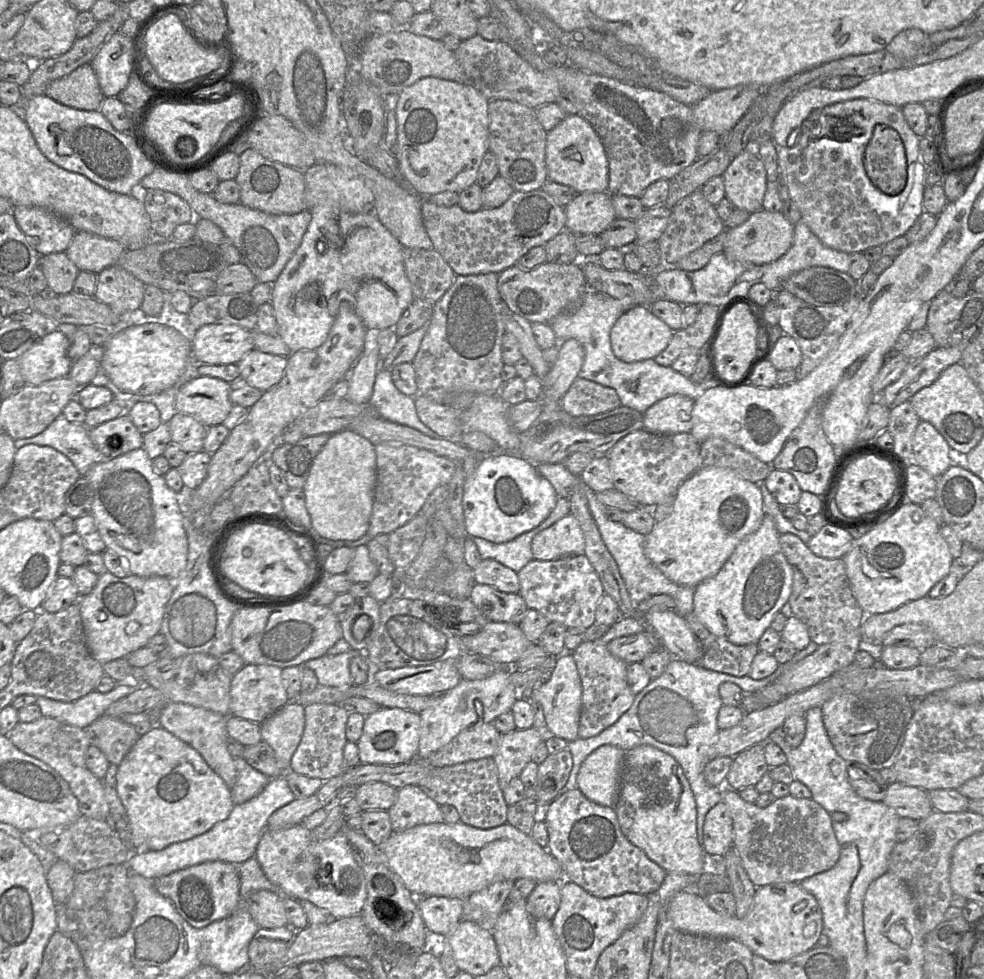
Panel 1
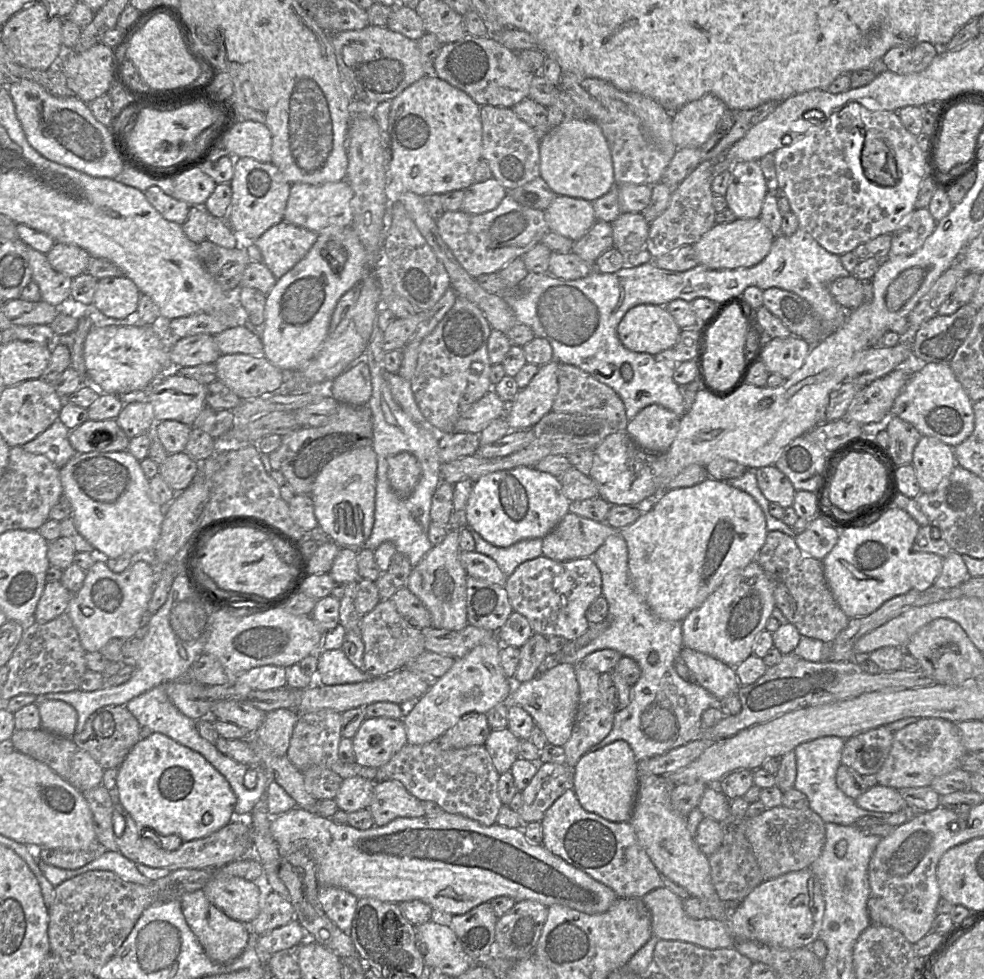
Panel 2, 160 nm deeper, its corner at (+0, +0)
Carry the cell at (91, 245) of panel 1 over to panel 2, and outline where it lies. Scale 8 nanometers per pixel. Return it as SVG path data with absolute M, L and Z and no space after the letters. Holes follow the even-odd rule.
M55 243L46 257L54 270L70 278L75 278L86 273L92 256L78 246Z

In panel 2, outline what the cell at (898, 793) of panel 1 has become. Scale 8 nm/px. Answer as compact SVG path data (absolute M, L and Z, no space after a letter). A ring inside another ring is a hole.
M878 784L869 787L855 802L862 809L890 814L907 807L898 789Z

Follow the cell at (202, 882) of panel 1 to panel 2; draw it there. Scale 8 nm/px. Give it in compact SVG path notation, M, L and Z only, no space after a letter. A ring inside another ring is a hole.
M197 890L180 898L184 918L203 947L205 954L214 962L227 963L239 957L249 945L248 925L229 918L212 905L203 890Z

